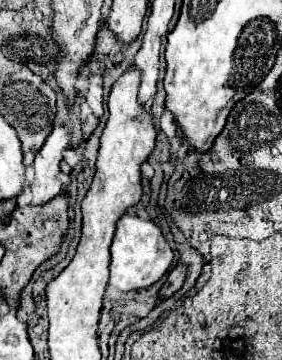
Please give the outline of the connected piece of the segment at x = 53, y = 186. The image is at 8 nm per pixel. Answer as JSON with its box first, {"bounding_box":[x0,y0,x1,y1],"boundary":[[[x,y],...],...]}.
{"bounding_box":[31,125,71,205],"boundary":[[[57,125],[43,147],[35,155],[33,163],[33,179],[31,179],[31,193],[33,205],[47,203],[49,199],[61,193],[59,163],[63,161],[63,151],[71,145],[71,131],[67,125]]]}

